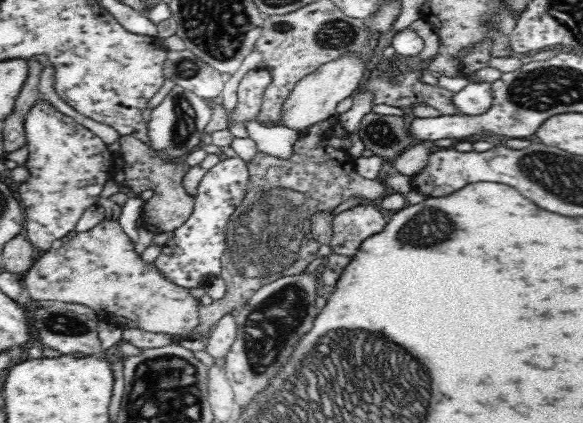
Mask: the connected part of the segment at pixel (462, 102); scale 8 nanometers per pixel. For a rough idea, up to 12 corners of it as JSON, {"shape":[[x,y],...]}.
{"shape":[[469,82],[452,95],[459,113],[477,115],[493,103],[489,82]]}

